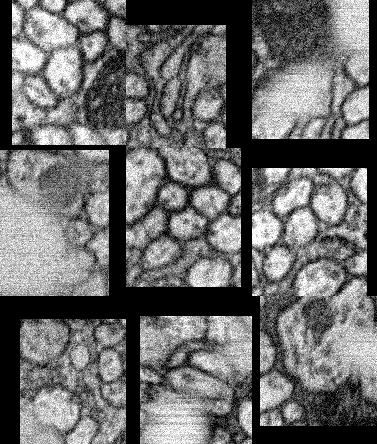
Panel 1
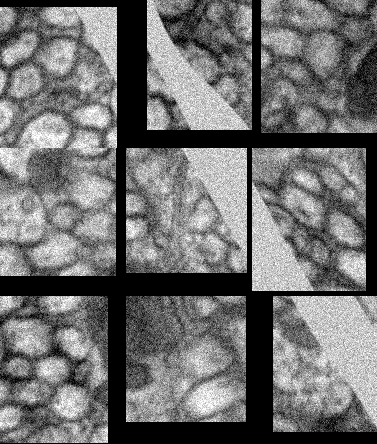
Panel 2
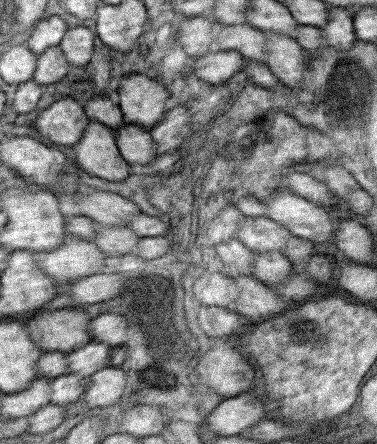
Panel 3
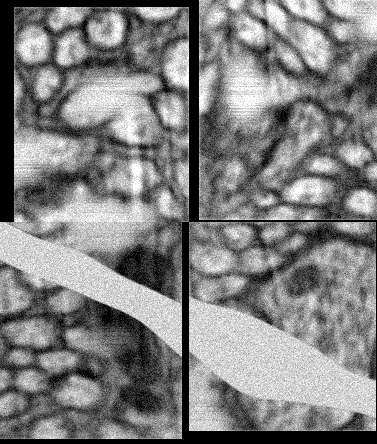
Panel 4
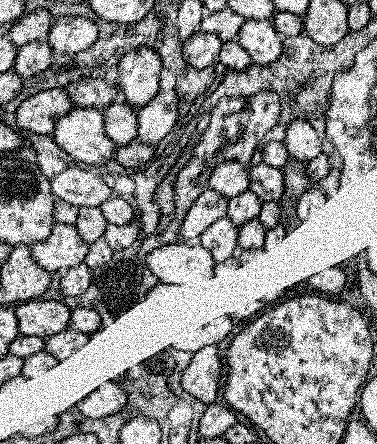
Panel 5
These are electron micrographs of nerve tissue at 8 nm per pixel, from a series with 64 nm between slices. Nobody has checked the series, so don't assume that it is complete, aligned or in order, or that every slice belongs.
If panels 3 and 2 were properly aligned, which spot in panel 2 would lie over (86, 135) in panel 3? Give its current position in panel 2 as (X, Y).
(69, 143)

